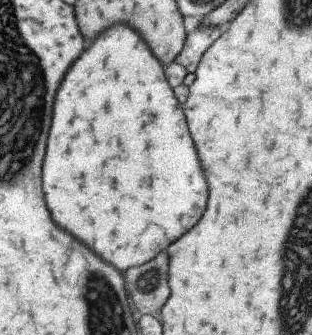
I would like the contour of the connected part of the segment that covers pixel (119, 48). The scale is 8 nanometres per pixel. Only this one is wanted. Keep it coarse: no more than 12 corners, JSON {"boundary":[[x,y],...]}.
{"boundary":[[129,27],[63,77],[41,181],[55,225],[121,273],[207,187]]}

